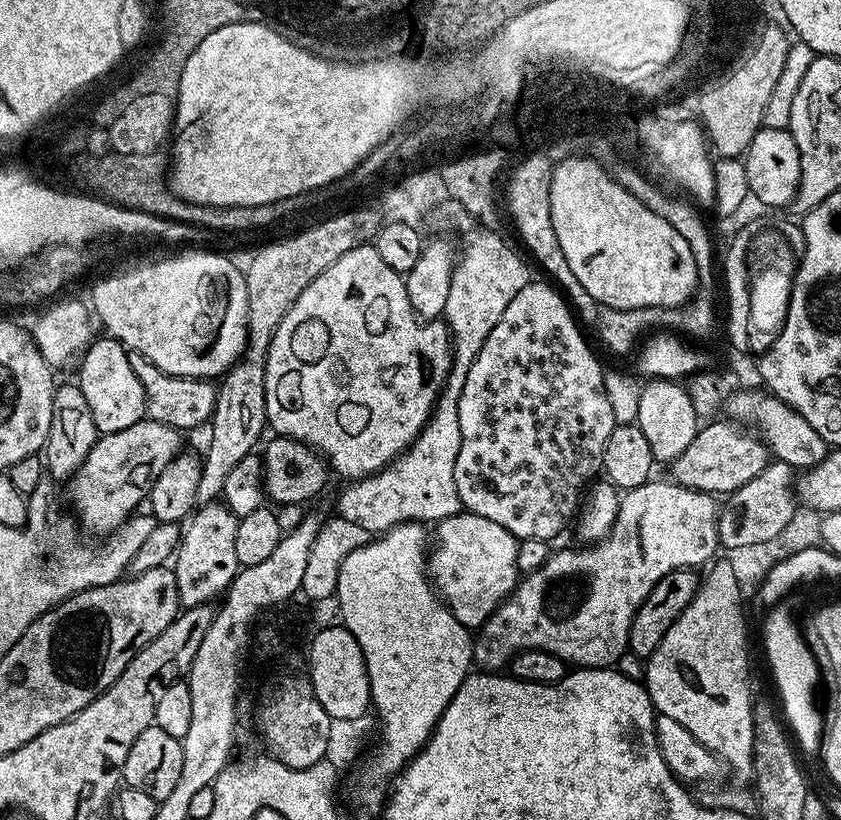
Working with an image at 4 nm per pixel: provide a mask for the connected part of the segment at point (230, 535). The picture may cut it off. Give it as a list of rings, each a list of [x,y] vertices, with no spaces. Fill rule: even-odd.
[[[215,502],[199,505],[190,519],[183,525],[180,546],[174,557],[174,571],[180,602],[184,608],[193,608],[199,604],[215,601],[215,596],[227,593],[232,579],[240,571],[238,554],[234,554],[234,538],[238,534],[238,518],[228,509],[227,504]]]

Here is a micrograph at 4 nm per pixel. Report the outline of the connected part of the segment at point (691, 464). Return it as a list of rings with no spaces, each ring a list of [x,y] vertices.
[[[716,418],[705,423],[697,431],[694,442],[690,442],[690,446],[686,446],[686,450],[682,450],[678,458],[670,461],[671,479],[690,490],[730,494],[746,486],[746,482],[750,482],[758,474],[762,474],[762,470],[768,467],[769,463],[768,446],[755,431],[727,418]]]

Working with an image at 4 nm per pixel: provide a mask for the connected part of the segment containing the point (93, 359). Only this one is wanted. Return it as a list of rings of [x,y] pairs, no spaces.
[[[96,338],[89,343],[79,361],[78,377],[82,394],[86,394],[86,406],[90,406],[90,414],[94,414],[94,426],[100,434],[126,430],[126,426],[134,426],[146,416],[142,382],[138,382],[138,374],[134,374],[130,366],[128,349],[117,340],[103,339]]]

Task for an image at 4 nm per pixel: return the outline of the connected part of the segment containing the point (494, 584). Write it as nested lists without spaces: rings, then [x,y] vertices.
[[[467,510],[439,521],[435,528],[426,556],[432,586],[464,628],[479,630],[517,586],[518,541],[498,522]]]

